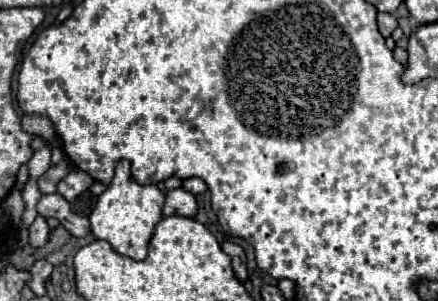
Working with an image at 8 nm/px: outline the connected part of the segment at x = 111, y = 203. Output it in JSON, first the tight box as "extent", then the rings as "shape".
{"extent":[89,160,165,260],"shape":[[[121,160],[117,162],[117,168],[115,168],[115,176],[111,180],[111,184],[107,186],[107,190],[99,196],[89,220],[91,220],[91,232],[95,238],[99,240],[107,240],[115,252],[123,254],[123,256],[129,256],[133,260],[145,260],[147,256],[147,244],[149,244],[149,238],[153,236],[153,230],[157,226],[157,222],[163,218],[161,214],[161,208],[163,208],[163,202],[165,202],[165,196],[163,192],[157,188],[157,186],[141,186],[137,184],[133,178],[131,178],[131,172],[129,172],[129,160]]]}

